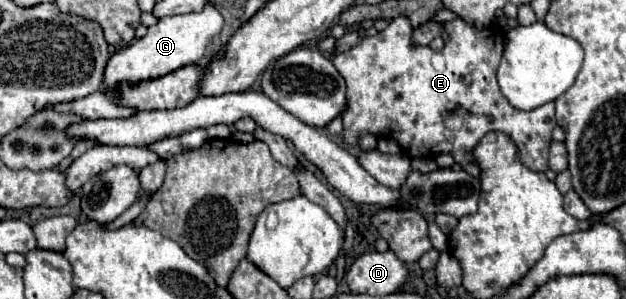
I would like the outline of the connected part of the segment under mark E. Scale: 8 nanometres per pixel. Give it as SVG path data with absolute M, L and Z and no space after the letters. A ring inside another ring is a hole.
M396 17L378 35L364 37L360 45L352 47L350 51L338 53L332 59L338 73L346 81L346 111L342 113L344 141L348 145L358 145L358 139L362 135L372 133L378 135L380 139L394 139L400 145L402 153L410 159L448 153L464 171L478 177L480 167L474 163L472 157L474 147L486 133L502 131L514 141L522 157L522 165L526 165L532 171L546 171L548 147L552 143L552 129L556 125L554 103L546 103L532 111L518 111L502 95L496 81L496 71L504 51L504 31L472 29L472 25L468 25L462 19L446 23L446 31L450 39L446 41L442 51L436 51L424 45L416 45L412 39L408 17Z

